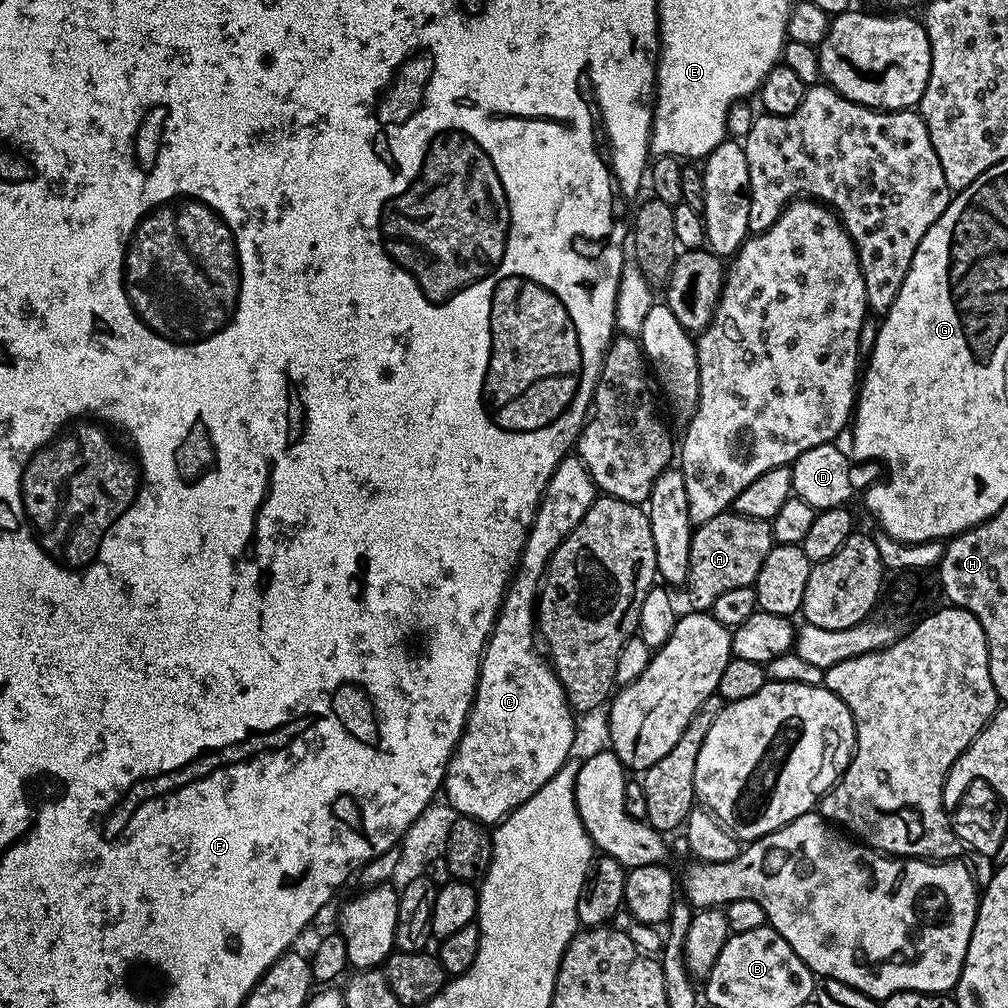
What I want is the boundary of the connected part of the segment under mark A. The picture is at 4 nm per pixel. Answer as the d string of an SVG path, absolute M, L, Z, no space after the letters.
M735 510L718 514L699 525L692 534L686 585L688 596L692 599L691 607L696 610L711 609L718 594L726 594L726 590L738 590L738 586L755 585L758 570L762 570L762 562L766 562L766 554L770 554L773 546L769 521L743 516Z

